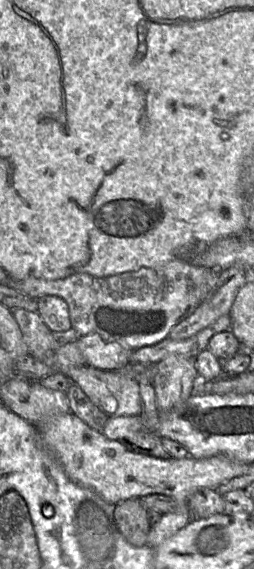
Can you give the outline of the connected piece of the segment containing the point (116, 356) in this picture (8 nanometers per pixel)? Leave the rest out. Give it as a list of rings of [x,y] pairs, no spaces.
[[[93,333],[80,336],[76,341],[84,357],[84,364],[102,370],[119,370],[130,364],[133,350],[126,349],[117,342],[103,339]]]

